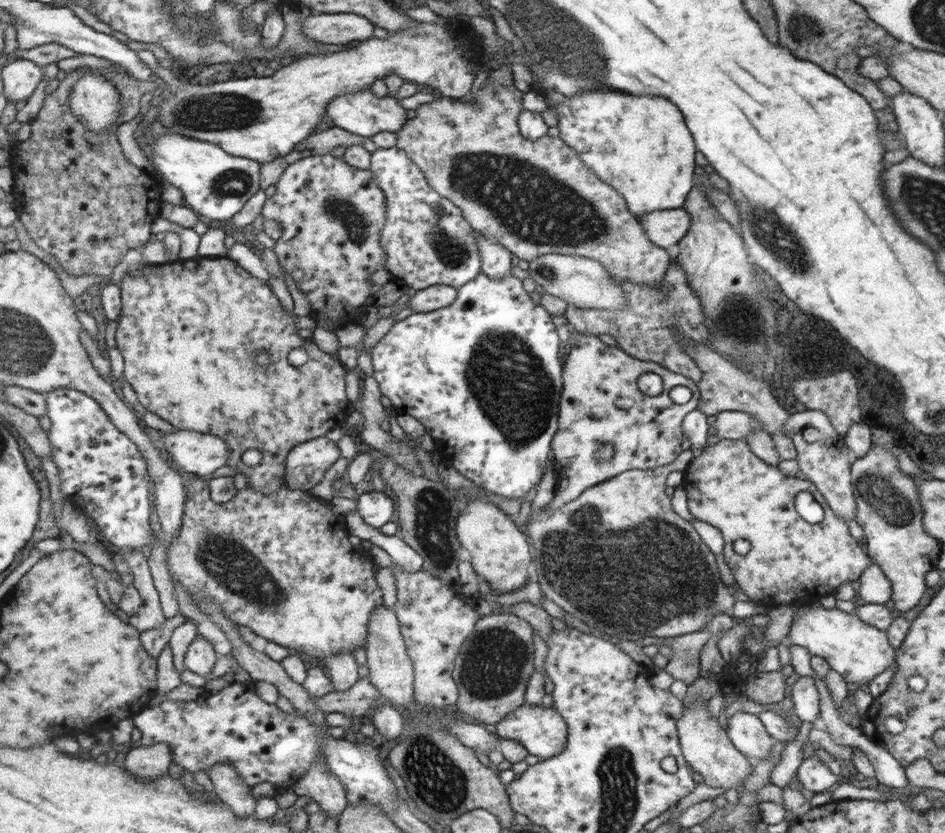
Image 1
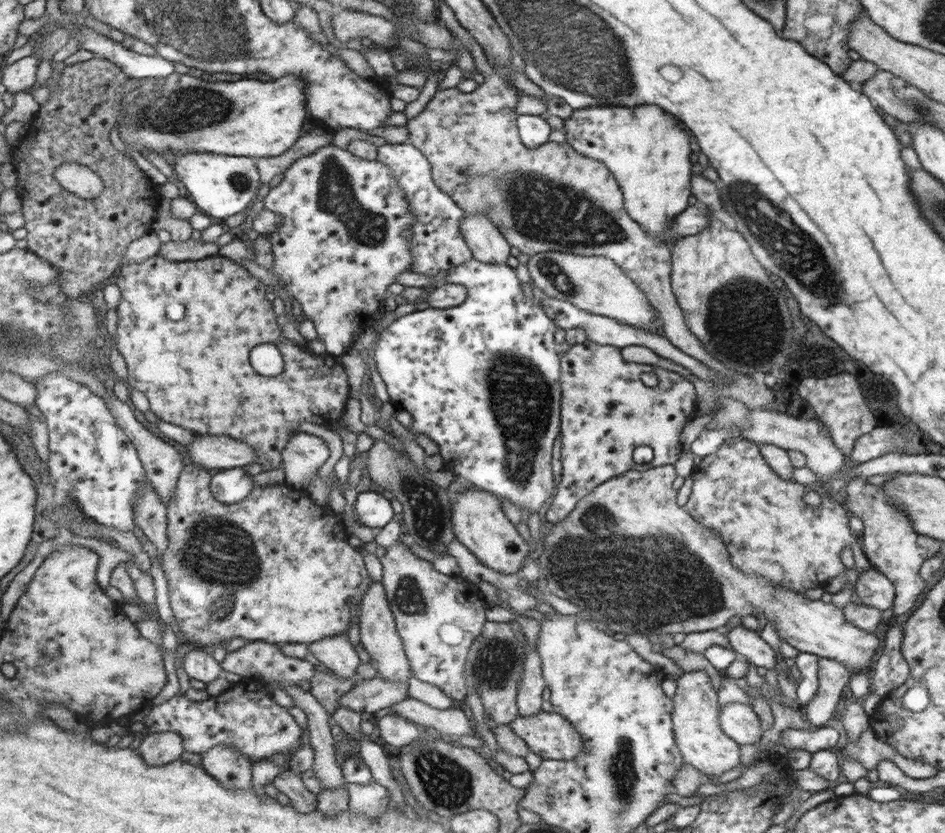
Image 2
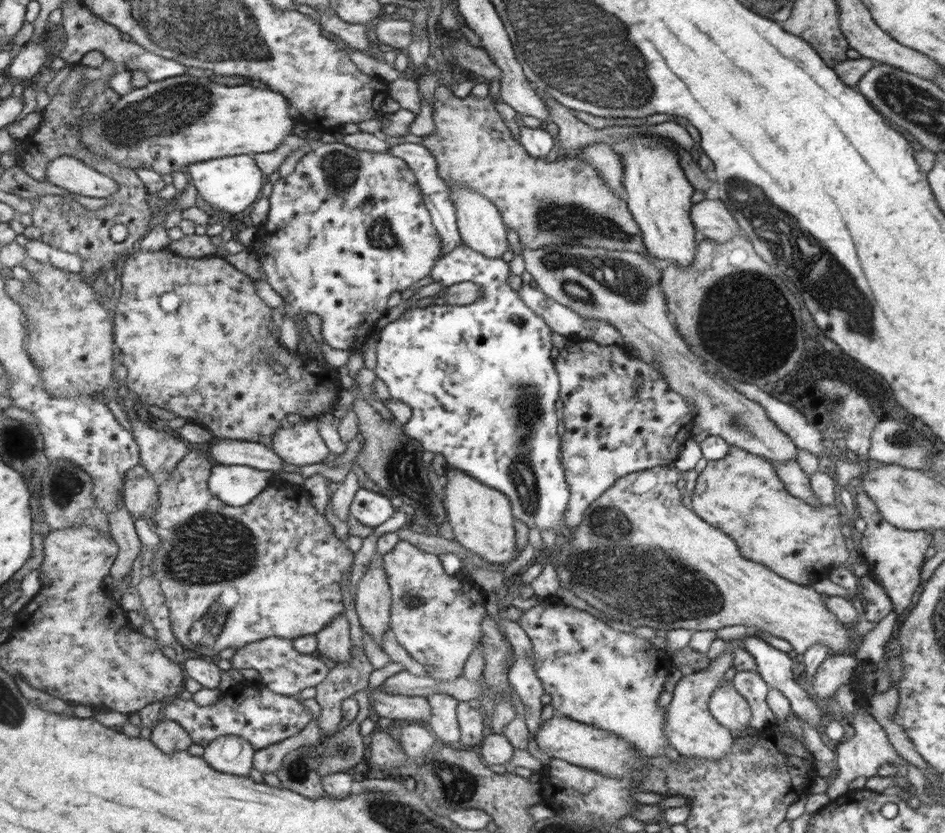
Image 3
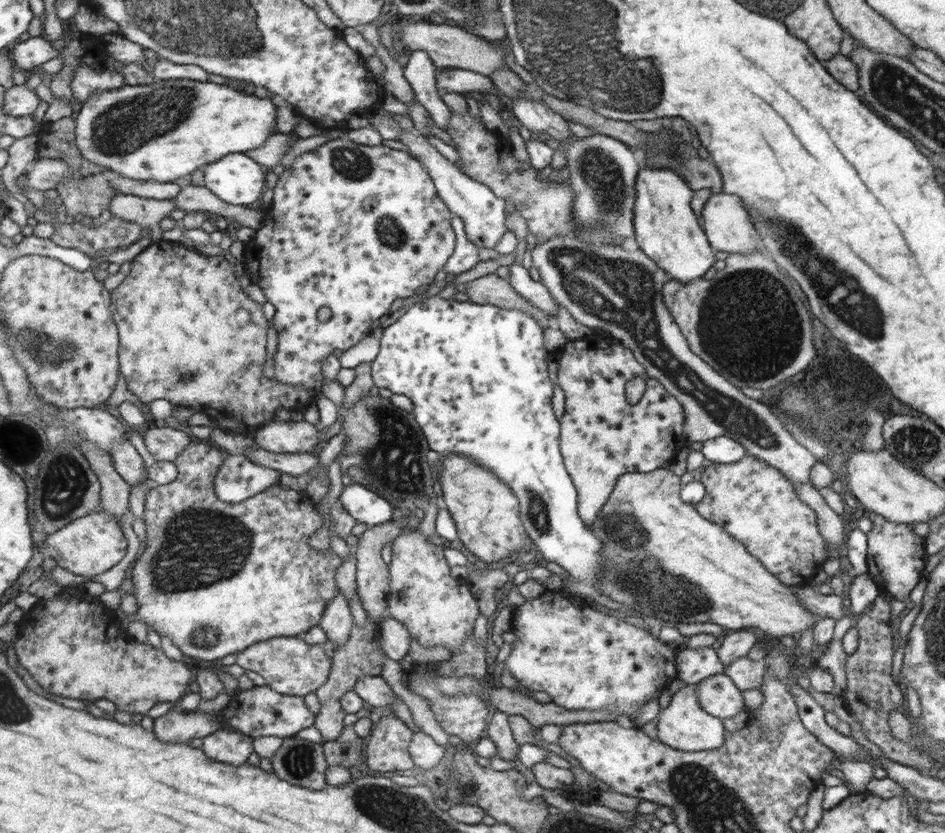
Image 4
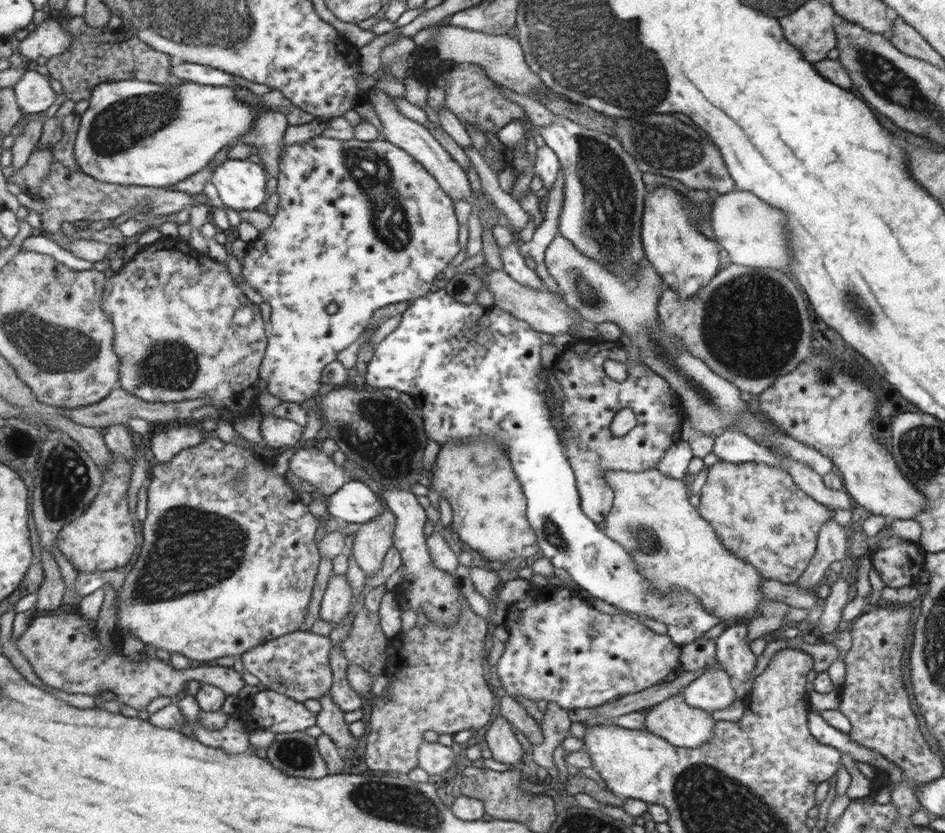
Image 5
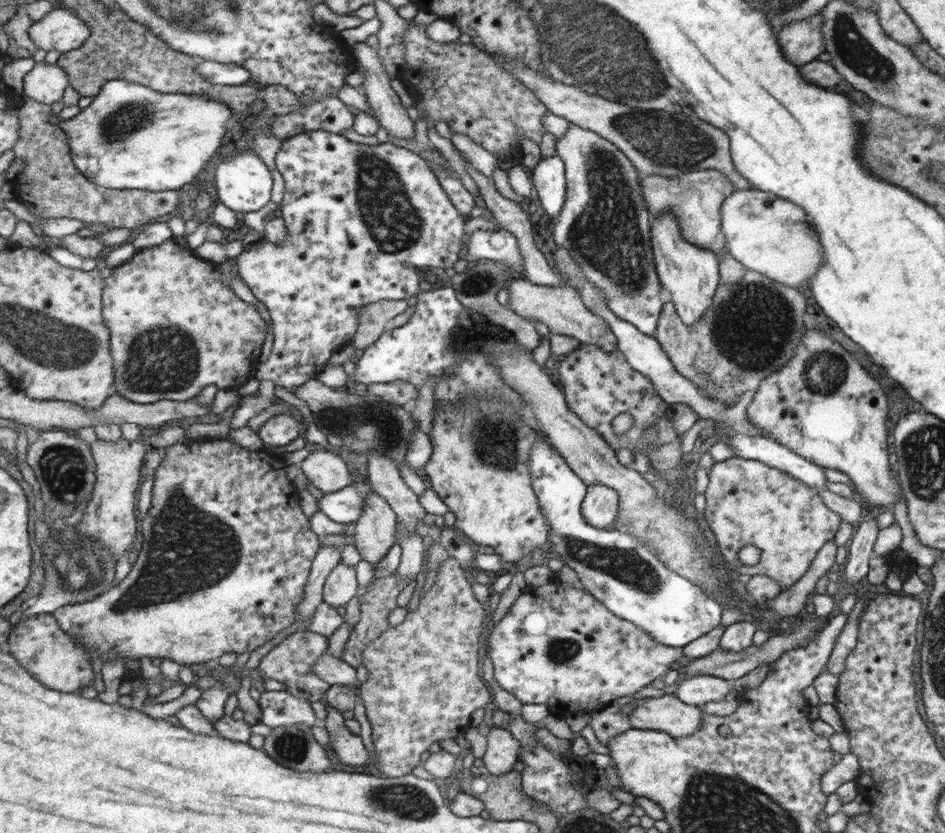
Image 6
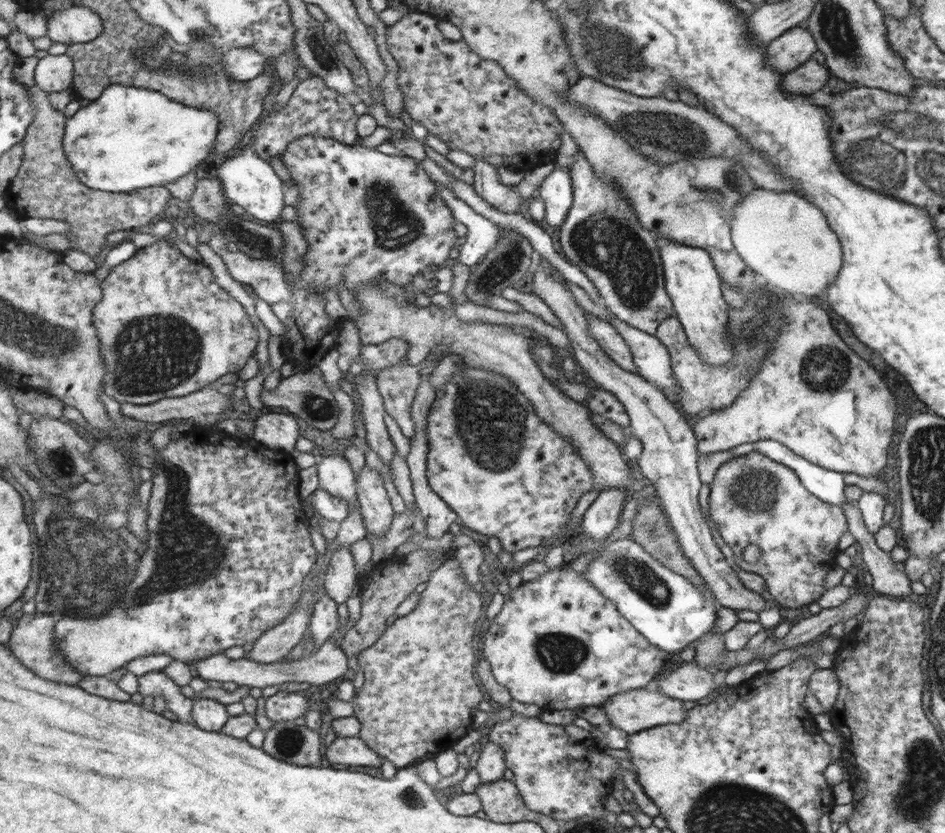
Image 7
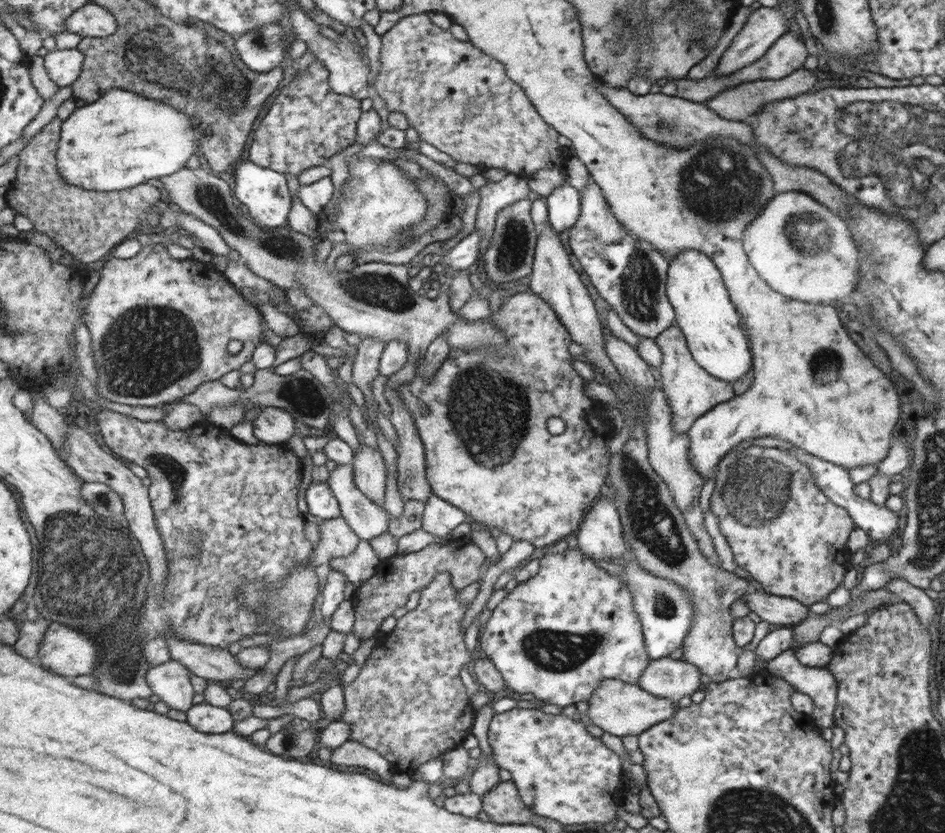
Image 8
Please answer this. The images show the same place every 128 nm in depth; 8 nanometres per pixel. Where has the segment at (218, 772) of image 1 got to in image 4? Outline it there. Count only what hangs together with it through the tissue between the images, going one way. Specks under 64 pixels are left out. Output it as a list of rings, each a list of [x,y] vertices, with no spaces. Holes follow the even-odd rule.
[[[221,728],[205,737],[202,750],[215,761],[239,766],[253,754],[253,738],[238,731]]]

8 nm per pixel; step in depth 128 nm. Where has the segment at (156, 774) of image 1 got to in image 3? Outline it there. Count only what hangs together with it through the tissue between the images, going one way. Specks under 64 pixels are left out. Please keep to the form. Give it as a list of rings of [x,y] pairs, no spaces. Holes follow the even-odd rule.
[[[159,719],[152,727],[151,741],[161,751],[171,755],[178,751],[187,751],[193,743],[191,733],[177,722]]]

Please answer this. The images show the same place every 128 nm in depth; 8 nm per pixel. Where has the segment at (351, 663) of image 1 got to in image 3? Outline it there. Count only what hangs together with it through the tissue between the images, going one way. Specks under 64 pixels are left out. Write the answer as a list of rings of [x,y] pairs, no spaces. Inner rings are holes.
[[[344,614],[318,632],[317,638],[317,654],[331,664],[352,661],[354,647],[351,642],[351,628],[349,628],[349,620]]]

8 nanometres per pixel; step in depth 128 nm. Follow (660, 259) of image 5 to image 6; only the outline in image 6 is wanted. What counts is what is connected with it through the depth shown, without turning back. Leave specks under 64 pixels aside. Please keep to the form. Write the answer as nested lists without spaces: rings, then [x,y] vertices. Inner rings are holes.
[[[661,213],[656,217],[650,217],[647,222],[650,226],[650,242],[653,246],[658,280],[661,282],[661,286],[669,292],[674,309],[683,323],[692,325],[702,318],[703,311],[709,310],[709,304],[713,304],[715,291],[717,290],[717,280],[719,280],[715,253],[711,252],[711,249],[701,249],[699,246],[683,240],[676,218],[671,213]]]

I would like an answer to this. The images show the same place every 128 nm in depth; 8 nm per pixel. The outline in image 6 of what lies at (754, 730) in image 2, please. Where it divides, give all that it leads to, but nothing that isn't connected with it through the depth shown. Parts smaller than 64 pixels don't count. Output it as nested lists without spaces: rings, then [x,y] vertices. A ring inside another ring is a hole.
[[[707,674],[684,678],[677,686],[673,695],[684,704],[695,707],[705,702],[717,702],[729,692],[727,680]]]

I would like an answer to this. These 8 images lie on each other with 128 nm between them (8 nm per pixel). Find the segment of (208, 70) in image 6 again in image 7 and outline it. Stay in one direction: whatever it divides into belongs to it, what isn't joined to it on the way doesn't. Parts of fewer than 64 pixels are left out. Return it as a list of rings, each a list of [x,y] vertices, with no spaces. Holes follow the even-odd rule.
[[[250,46],[233,48],[222,58],[224,70],[235,80],[247,82],[263,74],[267,68],[268,58]]]

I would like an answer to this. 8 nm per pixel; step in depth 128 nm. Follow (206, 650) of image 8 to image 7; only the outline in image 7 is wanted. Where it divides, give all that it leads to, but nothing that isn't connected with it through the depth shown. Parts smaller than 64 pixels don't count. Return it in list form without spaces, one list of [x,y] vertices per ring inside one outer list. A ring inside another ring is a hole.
[[[330,638],[320,646],[320,650],[317,650],[310,657],[299,658],[295,661],[277,661],[271,664],[263,664],[245,656],[232,660],[221,653],[203,660],[191,660],[189,663],[193,666],[195,674],[203,679],[235,682],[239,686],[248,686],[258,691],[267,688],[267,686],[277,686],[277,684],[288,682],[308,682],[321,687],[327,682],[335,682],[335,680],[345,678],[349,674],[349,662],[347,660],[349,660],[349,657],[345,655],[339,645],[335,644],[335,640]]]

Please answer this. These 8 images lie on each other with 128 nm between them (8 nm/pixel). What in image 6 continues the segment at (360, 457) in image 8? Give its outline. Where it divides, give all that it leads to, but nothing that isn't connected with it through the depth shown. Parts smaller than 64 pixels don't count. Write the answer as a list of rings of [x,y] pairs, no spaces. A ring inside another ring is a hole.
[[[365,483],[364,486],[368,493],[366,502],[363,502],[362,515],[355,522],[353,544],[362,560],[376,565],[379,558],[383,558],[391,548],[391,544],[395,542],[395,514],[393,514],[391,506],[387,505],[386,500],[383,500],[383,497],[368,488],[368,483]]]

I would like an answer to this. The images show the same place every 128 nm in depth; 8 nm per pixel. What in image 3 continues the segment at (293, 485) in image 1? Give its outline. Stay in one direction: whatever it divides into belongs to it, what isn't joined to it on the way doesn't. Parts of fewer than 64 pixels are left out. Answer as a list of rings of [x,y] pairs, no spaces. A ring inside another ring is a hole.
[[[315,418],[305,419],[296,425],[285,424],[274,434],[274,446],[271,448],[295,466],[317,464],[331,454]]]

